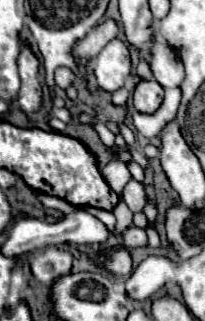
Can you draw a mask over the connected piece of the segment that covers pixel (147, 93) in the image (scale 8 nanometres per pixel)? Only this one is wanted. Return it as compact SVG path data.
M140 81L134 89L134 109L140 113L154 113L164 99L164 89L154 81Z

